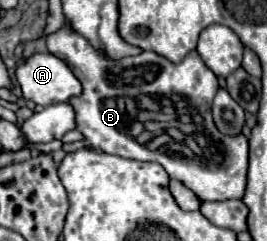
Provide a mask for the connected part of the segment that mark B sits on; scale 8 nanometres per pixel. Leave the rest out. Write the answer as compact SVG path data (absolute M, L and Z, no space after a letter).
M67 21L59 31L47 35L45 41L47 49L59 57L83 85L81 95L69 99L71 107L75 109L75 129L83 135L83 141L65 143L65 153L89 147L137 161L155 161L169 173L171 179L187 185L201 201L225 201L243 197L249 162L247 139L243 133L237 137L223 135L215 127L215 121L211 119L211 101L219 85L215 73L203 63L197 51L191 51L179 65L151 51L143 51L135 57L107 59L107 55L103 55L103 51L95 51L95 47L91 47L83 35L75 35L75 31L71 31L71 23Z

